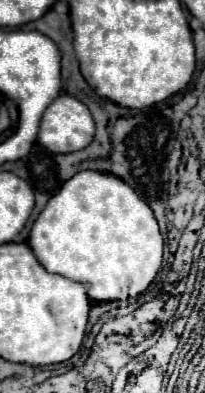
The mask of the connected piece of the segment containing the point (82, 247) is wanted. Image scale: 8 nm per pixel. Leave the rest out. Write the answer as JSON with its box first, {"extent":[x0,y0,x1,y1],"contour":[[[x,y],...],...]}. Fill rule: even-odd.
{"extent":[28,171,164,301],"contour":[[[80,171],[52,195],[32,225],[28,245],[36,259],[50,271],[68,279],[88,283],[88,297],[102,301],[126,301],[140,295],[154,281],[164,255],[164,239],[150,205],[136,195],[120,177],[102,171]]]}

